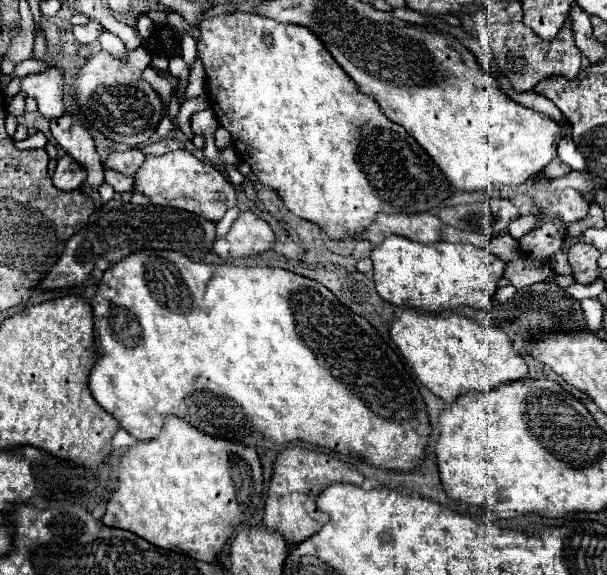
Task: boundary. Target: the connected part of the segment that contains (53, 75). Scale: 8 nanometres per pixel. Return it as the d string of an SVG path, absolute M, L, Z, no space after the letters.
M51 66L41 74L29 74L21 78L21 96L31 96L39 104L39 112L47 118L59 118L65 112L63 102L63 68Z

